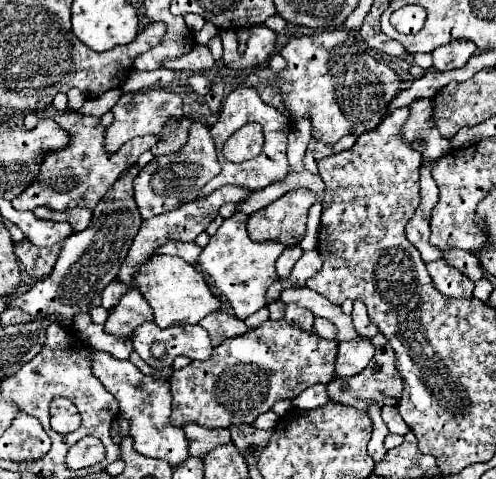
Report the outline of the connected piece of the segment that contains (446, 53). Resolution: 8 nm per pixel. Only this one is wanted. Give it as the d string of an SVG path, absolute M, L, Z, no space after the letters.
M452 41L432 51L432 69L434 71L450 71L464 67L466 61L476 53L476 45L472 41Z

